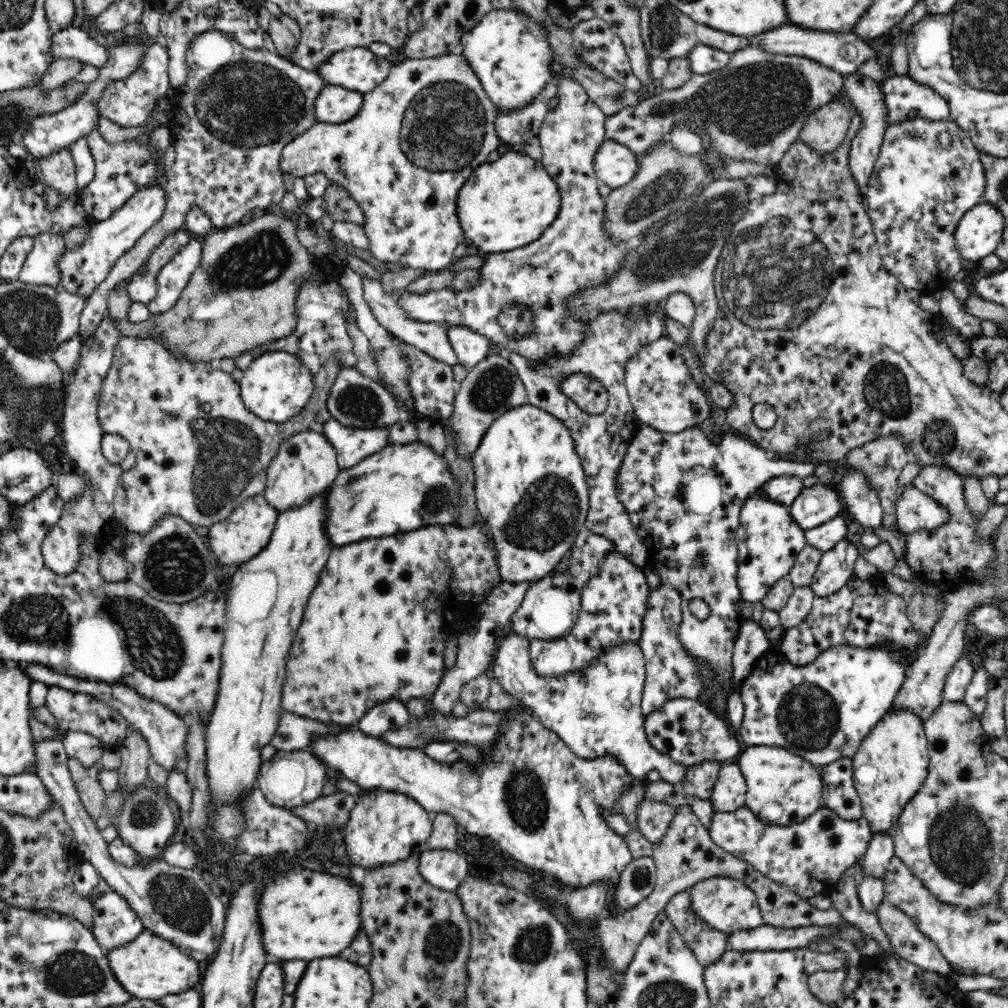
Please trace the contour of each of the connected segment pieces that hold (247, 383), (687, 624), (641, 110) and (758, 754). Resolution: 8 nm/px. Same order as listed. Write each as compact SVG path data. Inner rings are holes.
M268 351L255 358L239 381L241 397L252 414L274 424L291 420L306 406L314 392L314 374L297 354Z
M638 424L637 434L634 436L630 447L628 448L627 454L625 455L624 461L620 464L620 468L615 474L613 484L614 493L618 498L618 503L622 505L628 513L629 520L632 521L636 534L639 536L643 545L648 549L648 560L649 565L658 569L661 574L662 583L670 583L674 585L676 589L680 589L681 596L681 611L682 611L682 624L678 626L678 633L680 633L680 641L684 643L684 649L690 655L704 659L708 661L708 665L712 665L714 669L718 669L718 681L727 681L727 678L732 675L732 664L733 664L733 648L740 630L741 624L745 621L742 617L742 605L745 600L742 598L738 583L738 560L739 553L737 549L737 540L735 537L738 525L739 525L739 514L742 504L746 502L746 498L758 488L764 487L767 483L770 483L772 478L782 475L797 476L798 478L806 478L806 476L814 476L816 474L816 468L820 466L822 461L806 461L806 460L791 460L788 458L773 458L770 454L764 451L759 445L756 445L752 441L742 440L739 437L728 435L720 440L719 444L712 444L708 441L708 437L702 431L693 431L693 428L684 430L677 434L668 434L658 432L650 426L644 426ZM694 598L700 598L704 601L704 604L708 606L709 615L704 621L698 620L696 616L690 610L690 600Z
M748 41L731 53L729 63L724 68L706 75L692 75L681 88L662 91L644 99L634 108L624 108L606 118L606 138L626 145L638 155L666 142L670 132L681 124L706 138L712 154L724 156L726 160L773 166L778 164L786 149L798 140L800 129L812 112L844 96L844 82L844 76L815 60L800 55L774 53Z
M748 746L738 756L738 764L746 779L745 805L754 816L778 828L806 822L824 806L824 781L817 765L779 746Z

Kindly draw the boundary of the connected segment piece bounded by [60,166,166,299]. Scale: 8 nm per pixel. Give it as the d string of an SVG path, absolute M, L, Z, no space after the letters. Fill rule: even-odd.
M164 166L162 176L158 181L139 188L118 210L112 213L109 220L98 222L88 234L88 239L82 242L78 250L64 250L64 256L60 258L60 271L62 271L62 284L70 294L80 298L88 298L92 291L108 276L114 263L131 249L165 209L166 193L164 189Z

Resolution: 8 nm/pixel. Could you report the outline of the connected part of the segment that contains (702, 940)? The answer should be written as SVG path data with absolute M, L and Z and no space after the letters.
M687 891L673 894L663 910L676 933L682 937L686 947L695 954L698 963L705 969L716 965L729 950L724 934L714 931L708 924L702 923L698 917L692 915Z

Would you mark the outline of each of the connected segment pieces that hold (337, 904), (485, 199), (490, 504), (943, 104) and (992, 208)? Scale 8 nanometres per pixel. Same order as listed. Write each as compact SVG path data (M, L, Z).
M308 868L282 872L278 880L266 880L266 890L262 894L261 922L263 942L267 954L274 954L281 960L314 960L326 956L338 956L363 931L362 887L350 877L333 875L330 872Z
M518 148L503 150L497 161L478 166L458 194L458 214L465 236L485 254L510 252L538 240L546 228L557 220L560 206L562 191L558 181L554 180L540 159L534 159Z
M530 403L515 406L490 424L490 428L486 430L486 434L482 436L480 446L476 448L476 452L472 455L472 461L476 477L475 500L477 511L489 527L493 542L496 545L496 549L498 549L498 555L500 556L500 577L502 577L503 581L509 583L513 583L514 581L534 582L546 577L548 573L556 568L556 564L562 560L566 555L566 552L569 552L570 548L574 546L574 542L576 542L576 538L580 534L580 531L585 528L589 510L589 485L586 480L586 473L584 473L583 470L581 457L577 452L576 442L574 441L570 430L564 425L562 420L559 420L558 417L546 411L546 409L542 409Z
M895 75L882 82L881 88L888 105L888 124L904 119L919 121L922 117L945 121L950 116L946 99L908 75Z
M984 200L970 208L955 230L961 258L980 262L994 254L1006 230L1006 220L996 205Z

